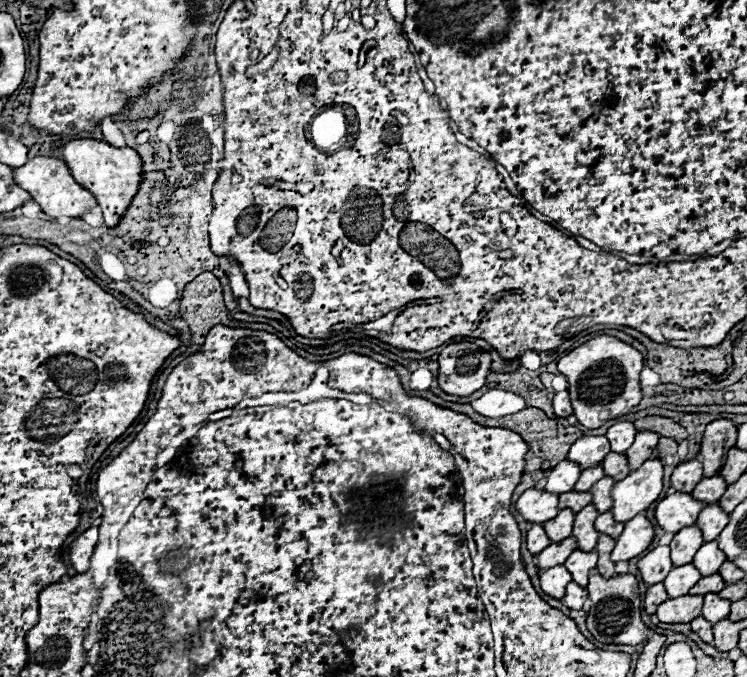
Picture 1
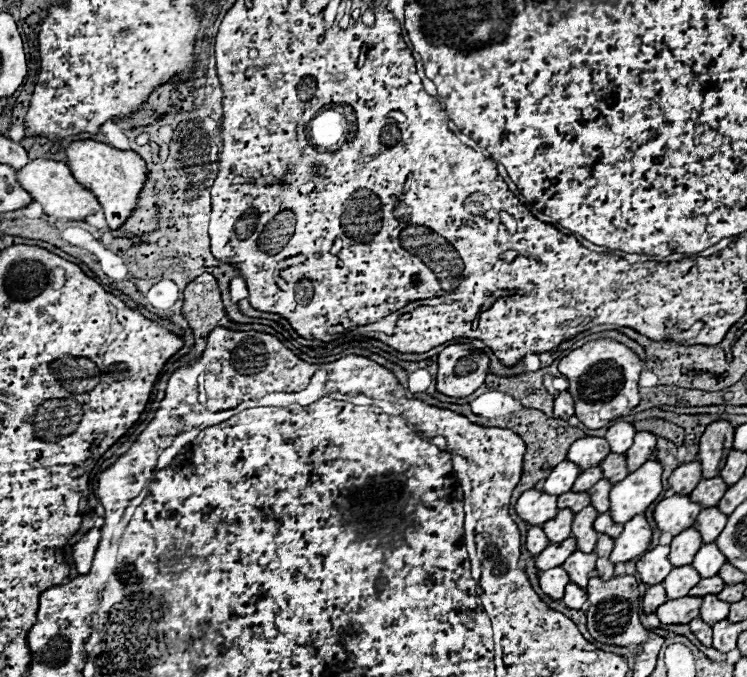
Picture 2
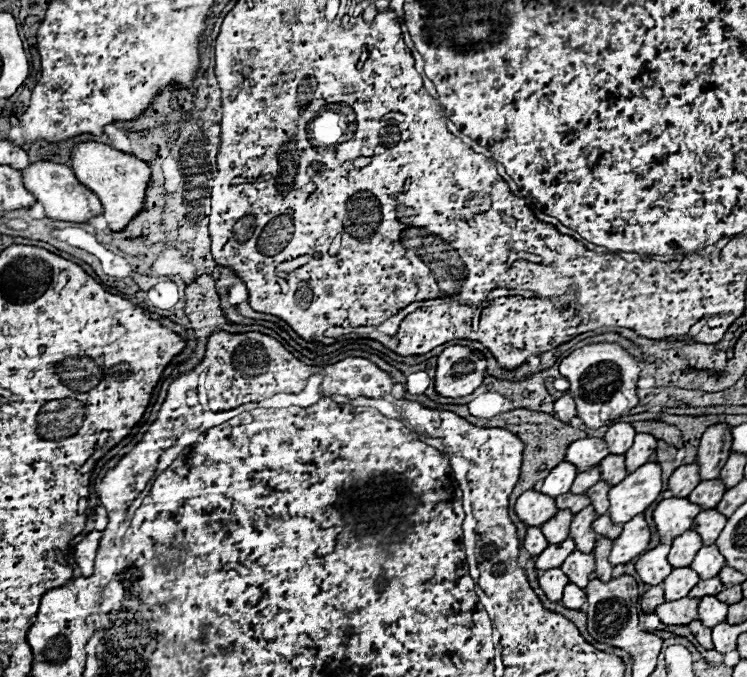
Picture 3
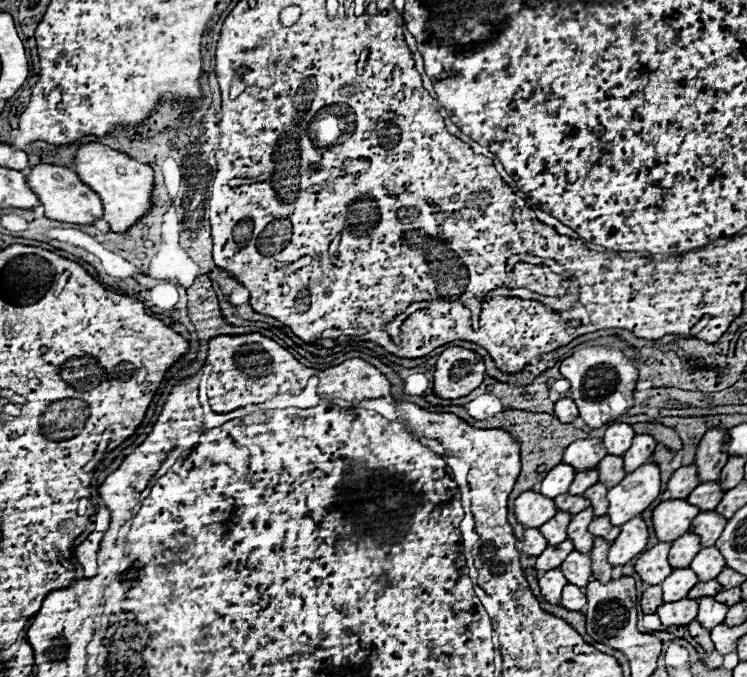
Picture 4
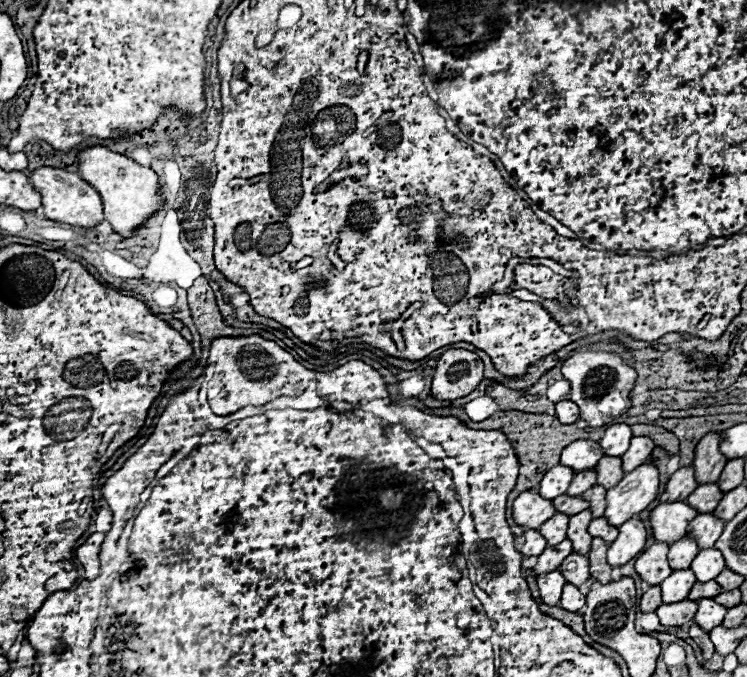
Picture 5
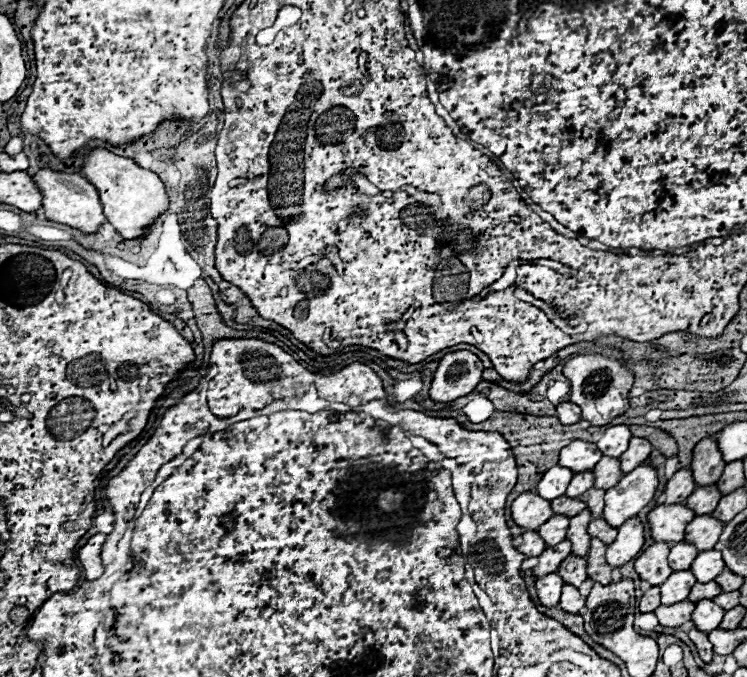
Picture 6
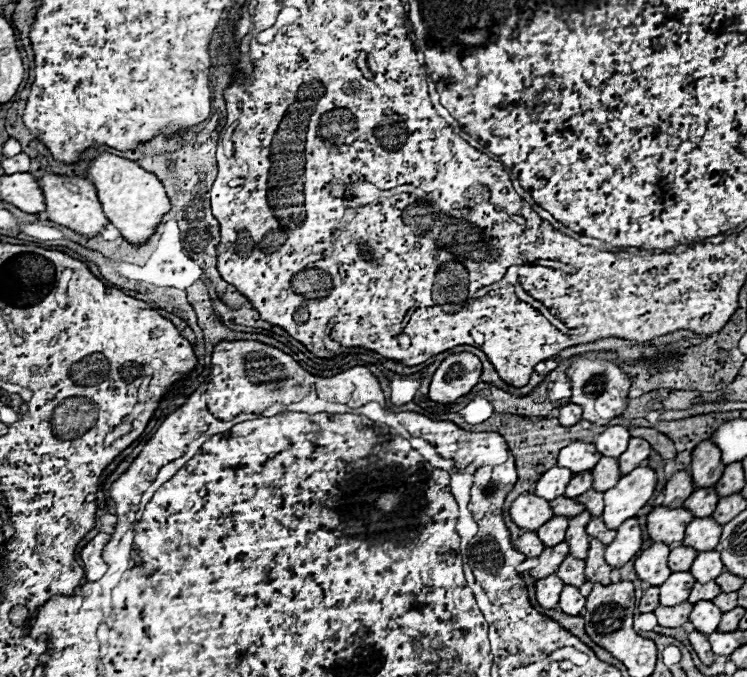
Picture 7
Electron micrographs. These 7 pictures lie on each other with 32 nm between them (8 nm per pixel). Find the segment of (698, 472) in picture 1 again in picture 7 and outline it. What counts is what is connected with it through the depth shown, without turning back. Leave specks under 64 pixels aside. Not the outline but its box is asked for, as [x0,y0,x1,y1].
[664,470,694,506]

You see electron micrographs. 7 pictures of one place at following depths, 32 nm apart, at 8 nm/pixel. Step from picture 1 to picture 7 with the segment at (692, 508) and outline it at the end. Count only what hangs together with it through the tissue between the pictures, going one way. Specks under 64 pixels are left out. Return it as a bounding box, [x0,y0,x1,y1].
[648,506,694,542]

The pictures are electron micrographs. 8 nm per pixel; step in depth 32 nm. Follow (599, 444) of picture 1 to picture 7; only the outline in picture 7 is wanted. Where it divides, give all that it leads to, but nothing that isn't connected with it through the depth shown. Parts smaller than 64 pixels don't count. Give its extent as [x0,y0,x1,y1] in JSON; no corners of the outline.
[558,442,602,474]

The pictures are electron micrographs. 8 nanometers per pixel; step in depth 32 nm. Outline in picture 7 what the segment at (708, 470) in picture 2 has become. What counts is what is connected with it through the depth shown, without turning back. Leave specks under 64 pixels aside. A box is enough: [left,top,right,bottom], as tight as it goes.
[690,440,724,488]

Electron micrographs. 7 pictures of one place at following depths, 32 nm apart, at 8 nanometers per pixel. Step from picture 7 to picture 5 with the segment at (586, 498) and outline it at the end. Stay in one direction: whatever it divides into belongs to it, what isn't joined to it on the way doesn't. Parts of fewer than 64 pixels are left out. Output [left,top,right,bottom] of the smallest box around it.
[582,486,606,518]

